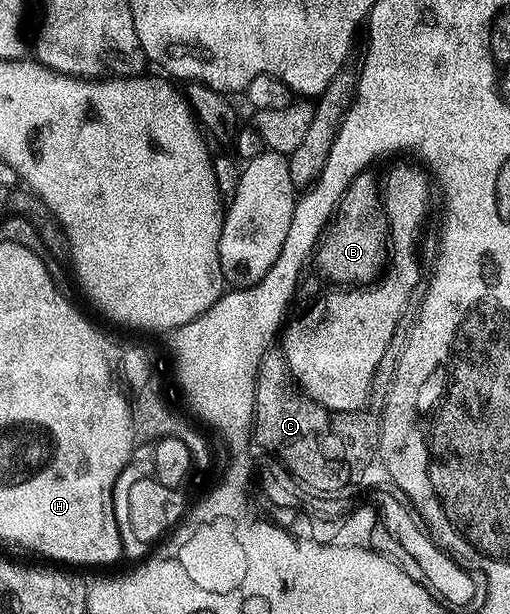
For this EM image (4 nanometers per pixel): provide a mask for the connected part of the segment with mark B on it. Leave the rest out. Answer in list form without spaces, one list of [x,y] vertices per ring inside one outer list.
[[[368,169],[355,176],[347,192],[343,192],[336,212],[318,241],[315,270],[326,283],[338,282],[341,288],[361,288],[376,283],[390,261],[391,239],[383,186],[373,173]]]

